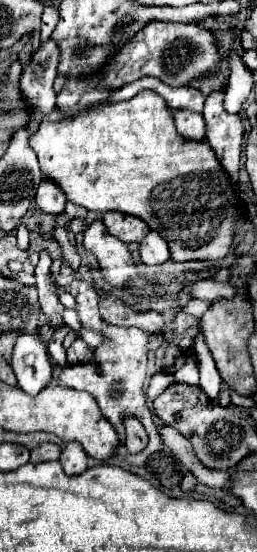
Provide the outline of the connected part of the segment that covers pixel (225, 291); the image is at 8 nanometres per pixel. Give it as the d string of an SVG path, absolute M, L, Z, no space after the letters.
M195 280L195 282L185 282L183 290L189 292L189 296L199 298L199 300L217 300L217 298L233 298L235 290L227 282L211 282L211 280Z

